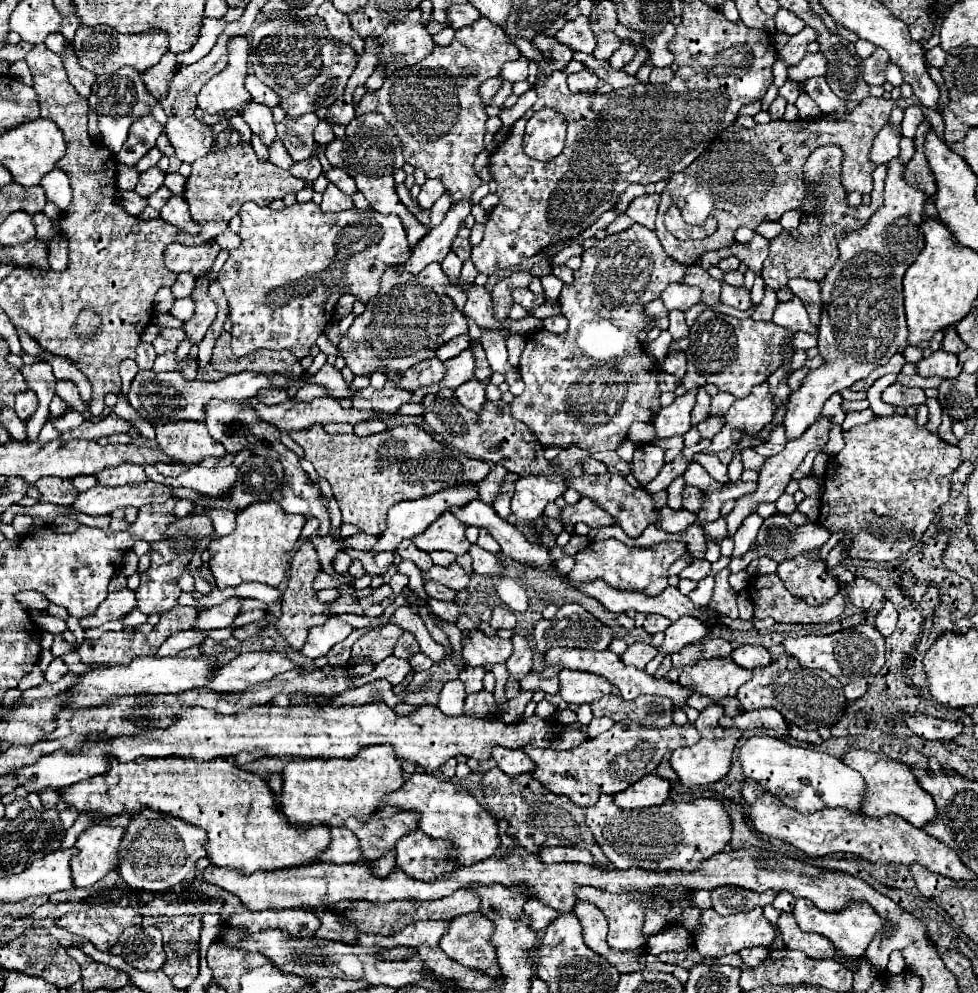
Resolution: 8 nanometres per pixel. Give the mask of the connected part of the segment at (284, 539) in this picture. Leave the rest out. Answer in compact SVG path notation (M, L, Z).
M274 501L252 503L238 513L234 533L226 537L212 539L208 545L210 551L210 569L216 579L216 587L236 587L246 581L258 581L272 587L278 587L286 577L290 551L294 549L300 531L306 523L304 515L284 513L282 507Z

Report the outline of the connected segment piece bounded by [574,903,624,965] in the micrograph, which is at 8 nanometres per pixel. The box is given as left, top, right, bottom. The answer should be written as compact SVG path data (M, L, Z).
M576 903L574 907L574 915L580 919L582 929L584 929L584 943L590 949L594 949L598 955L606 957L610 963L620 965L620 959L624 961L624 957L612 951L606 942L609 928L606 917L602 915L602 911L586 911L586 907L588 903Z

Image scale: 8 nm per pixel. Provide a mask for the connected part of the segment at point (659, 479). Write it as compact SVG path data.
M680 455L680 457L676 457L674 461L670 461L670 463L666 463L664 467L662 467L662 471L656 475L656 479L654 481L650 481L648 485L646 485L646 491L648 493L658 493L658 491L664 491L676 477L680 477L680 475L684 475L684 471L686 471L686 467L688 467L688 459L684 457L684 455Z

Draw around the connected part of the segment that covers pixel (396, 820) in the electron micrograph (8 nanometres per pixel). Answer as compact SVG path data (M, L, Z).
M400 811L390 819L370 819L362 825L356 819L346 819L344 827L350 829L360 839L364 859L374 861L386 851L394 849L396 841L402 835L418 827L418 813Z

